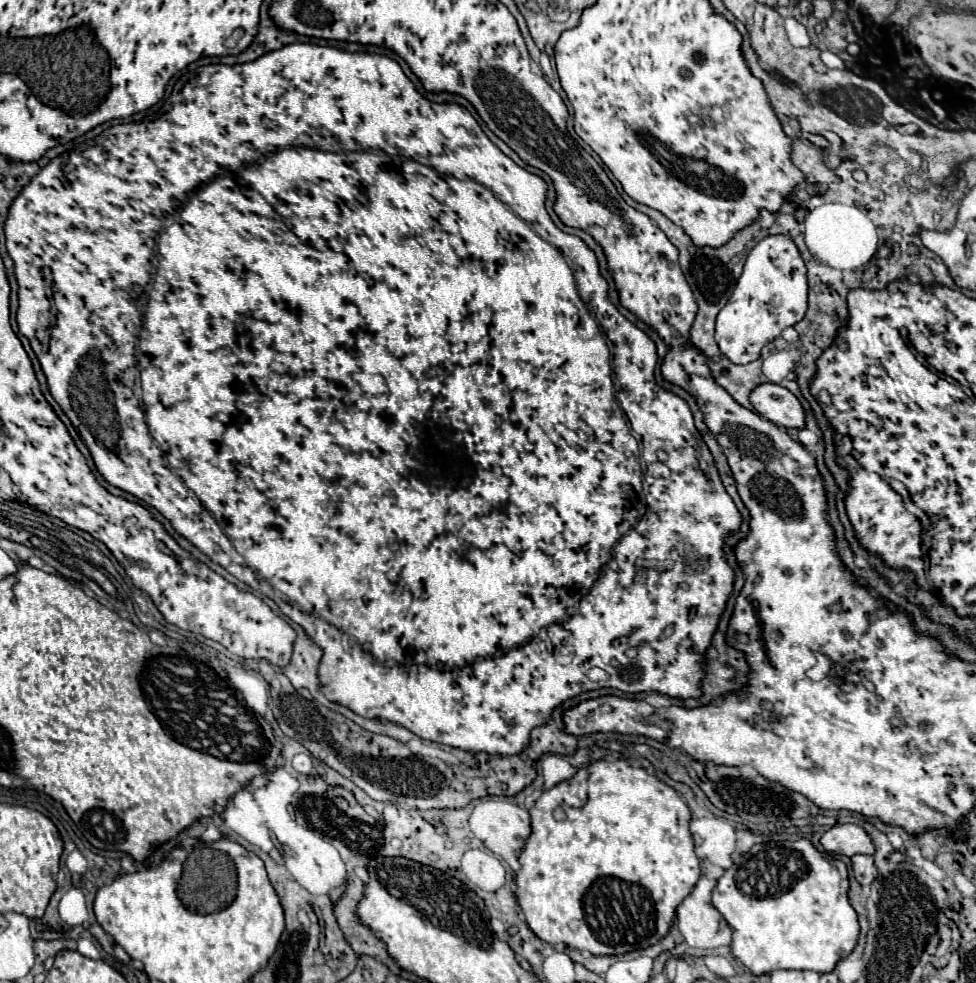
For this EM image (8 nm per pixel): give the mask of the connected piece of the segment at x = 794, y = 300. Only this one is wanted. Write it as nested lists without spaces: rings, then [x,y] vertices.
[[[768,236],[760,240],[748,252],[732,302],[726,304],[716,318],[716,342],[720,352],[734,364],[748,364],[760,358],[760,350],[778,338],[784,328],[798,324],[806,308],[806,266],[796,244],[788,236]]]

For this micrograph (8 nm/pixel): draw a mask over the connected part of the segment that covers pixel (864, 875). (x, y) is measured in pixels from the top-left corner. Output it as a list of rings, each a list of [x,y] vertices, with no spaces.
[[[856,854],[850,858],[852,860],[852,870],[854,870],[854,878],[860,882],[860,884],[870,884],[874,878],[876,878],[876,866],[874,866],[874,860],[872,856],[868,854]]]

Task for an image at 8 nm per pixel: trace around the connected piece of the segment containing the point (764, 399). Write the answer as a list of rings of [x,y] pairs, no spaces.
[[[760,384],[750,392],[750,404],[766,420],[784,428],[804,426],[804,408],[798,398],[778,384]]]

